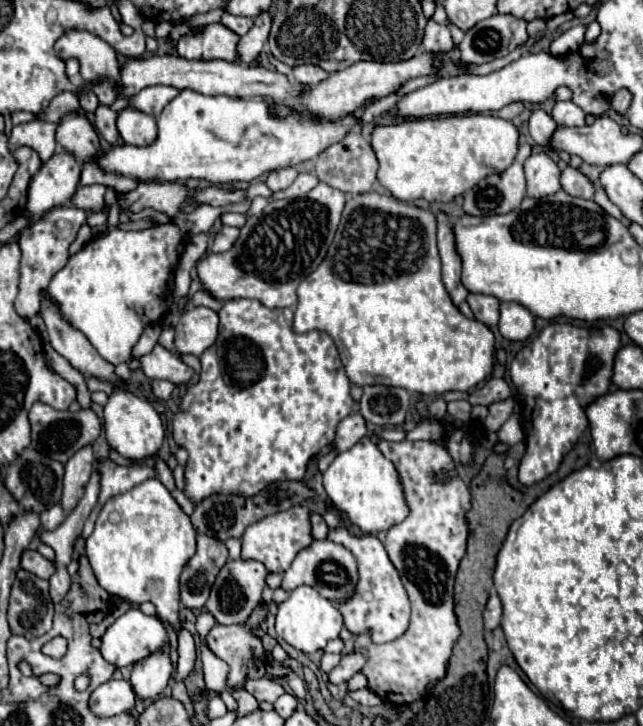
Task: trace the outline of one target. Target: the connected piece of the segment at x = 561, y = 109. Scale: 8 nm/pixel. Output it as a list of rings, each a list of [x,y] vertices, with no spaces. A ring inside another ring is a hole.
[[[557,101],[553,107],[553,119],[563,127],[581,127],[585,125],[587,115],[573,101]]]

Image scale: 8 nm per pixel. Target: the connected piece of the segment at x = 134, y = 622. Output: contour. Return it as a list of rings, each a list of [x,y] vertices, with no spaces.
[[[131,609],[127,613],[123,613],[101,637],[101,655],[117,665],[117,667],[129,667],[135,665],[137,661],[145,659],[147,655],[155,653],[155,651],[169,651],[169,633],[167,627],[157,619],[157,617],[149,617],[145,613],[141,613],[139,609]]]

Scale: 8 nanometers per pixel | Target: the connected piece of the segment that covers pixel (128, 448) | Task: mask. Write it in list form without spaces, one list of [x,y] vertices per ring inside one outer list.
[[[115,387],[105,403],[105,433],[109,445],[123,457],[143,461],[159,451],[165,439],[165,427],[159,413],[147,399],[137,397],[125,387]]]

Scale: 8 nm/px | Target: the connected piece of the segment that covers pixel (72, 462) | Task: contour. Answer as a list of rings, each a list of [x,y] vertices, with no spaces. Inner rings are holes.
[[[85,445],[65,463],[65,477],[63,477],[63,511],[73,511],[77,501],[83,497],[83,491],[93,475],[93,447]]]

